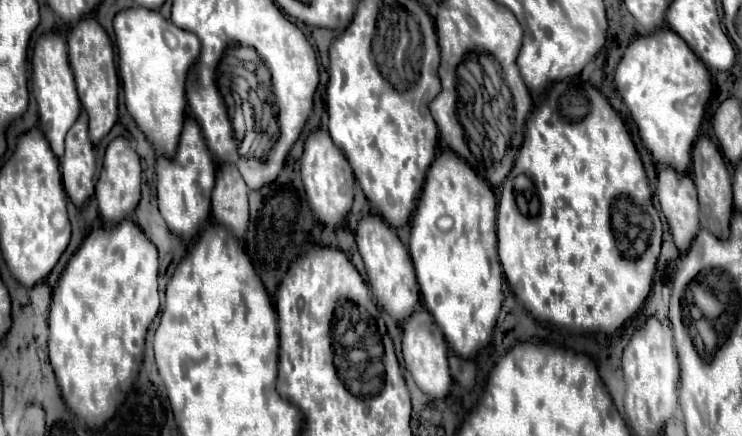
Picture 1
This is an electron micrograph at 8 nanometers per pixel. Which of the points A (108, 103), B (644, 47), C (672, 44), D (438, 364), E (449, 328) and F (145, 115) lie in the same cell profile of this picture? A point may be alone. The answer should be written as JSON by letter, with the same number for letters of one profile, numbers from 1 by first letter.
{"A":1,"B":2,"C":2,"D":3,"E":4,"F":5}

